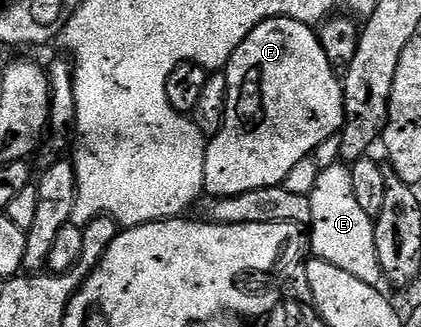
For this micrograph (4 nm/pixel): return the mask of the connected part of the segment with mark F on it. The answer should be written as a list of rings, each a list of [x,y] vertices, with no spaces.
[[[267,18],[262,24],[238,44],[234,56],[228,61],[226,67],[228,76],[228,107],[226,108],[226,120],[222,124],[219,132],[207,143],[206,152],[206,172],[204,173],[204,189],[213,199],[229,198],[245,194],[258,188],[270,188],[287,183],[287,178],[291,176],[292,169],[303,160],[304,157],[312,156],[319,145],[326,140],[337,137],[341,128],[344,127],[344,87],[338,77],[338,70],[332,66],[327,54],[320,43],[320,35],[309,23],[299,22],[293,18]]]

